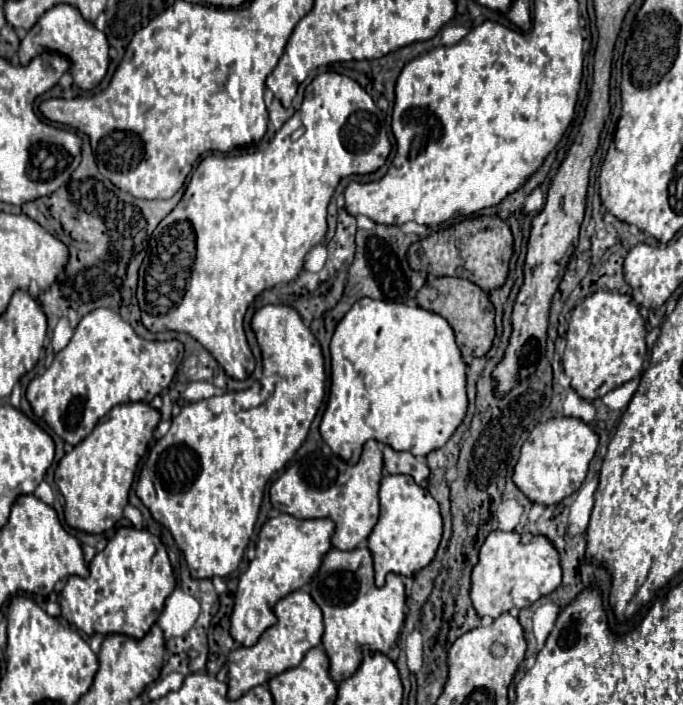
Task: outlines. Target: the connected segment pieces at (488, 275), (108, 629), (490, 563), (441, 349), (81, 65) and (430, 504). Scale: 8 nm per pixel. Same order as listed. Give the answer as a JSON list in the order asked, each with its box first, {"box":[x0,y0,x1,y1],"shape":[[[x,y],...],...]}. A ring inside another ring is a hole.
[{"box":[408,216,514,292],"shape":[[[498,216],[468,218],[446,230],[432,232],[428,238],[418,240],[408,250],[412,270],[422,270],[434,276],[456,276],[478,284],[484,292],[496,290],[508,276],[508,264],[514,252],[514,238],[510,226]],[[482,226],[486,226],[482,230]]]},{"box":[60,528,176,640],"shape":[[[120,528],[114,534],[114,538],[110,538],[108,546],[102,552],[98,552],[90,562],[88,578],[80,578],[80,576],[68,578],[60,594],[60,608],[62,608],[62,616],[70,624],[74,624],[78,630],[86,632],[88,636],[120,632],[138,640],[152,628],[152,624],[156,622],[156,616],[162,612],[162,606],[174,588],[176,588],[176,580],[174,580],[174,572],[172,572],[164,544],[158,538],[154,538],[148,530]]]},{"box":[470,530,560,618],"shape":[[[494,530],[482,544],[478,564],[472,570],[470,598],[478,616],[496,618],[502,612],[510,610],[510,598],[518,610],[532,606],[538,598],[556,590],[560,586],[560,580],[560,556],[546,536],[538,534],[530,542],[522,542],[522,536],[516,530]]]},{"box":[320,298,466,464],"shape":[[[362,298],[338,322],[330,342],[330,354],[332,386],[320,422],[320,434],[332,452],[348,464],[358,462],[362,446],[368,440],[378,440],[392,446],[396,452],[412,452],[424,458],[442,448],[466,416],[466,364],[454,342],[452,326],[434,312],[400,302]]]},{"box":[18,4,108,90],"shape":[[[58,4],[58,6],[50,8],[34,24],[34,28],[28,30],[28,34],[20,42],[20,50],[18,50],[20,64],[26,66],[26,62],[30,62],[30,58],[36,58],[38,54],[42,54],[46,50],[58,52],[70,60],[70,72],[72,72],[74,84],[82,90],[96,88],[108,72],[108,40],[106,40],[104,32],[96,30],[94,24],[86,22],[82,18],[82,14],[70,4]]]},{"box":[366,474,442,586],"shape":[[[396,474],[388,476],[380,484],[380,518],[368,536],[366,544],[374,558],[376,586],[384,586],[386,574],[394,572],[400,576],[414,576],[426,568],[438,550],[442,538],[442,516],[438,502],[428,490],[420,488],[410,476]]]}]

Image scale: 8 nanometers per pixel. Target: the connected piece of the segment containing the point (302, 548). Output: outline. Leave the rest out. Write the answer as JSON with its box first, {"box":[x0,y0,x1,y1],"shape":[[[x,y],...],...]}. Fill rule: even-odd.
{"box":[230,514,336,646],"shape":[[[290,514],[270,518],[262,526],[256,544],[256,558],[240,576],[236,604],[230,618],[230,634],[238,644],[254,646],[254,642],[258,642],[258,638],[276,624],[276,602],[290,592],[310,584],[310,578],[314,578],[314,574],[318,572],[318,562],[322,562],[322,554],[332,548],[334,530],[336,526],[330,518],[298,520]]]}

